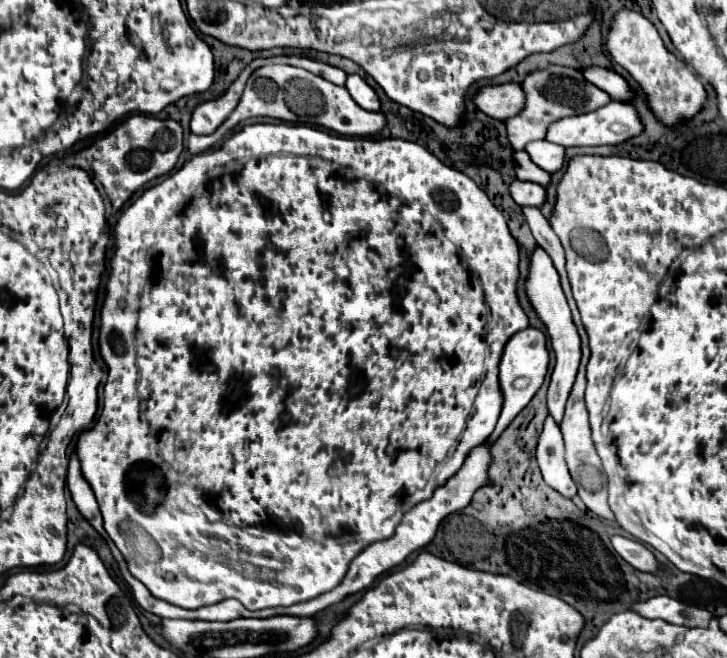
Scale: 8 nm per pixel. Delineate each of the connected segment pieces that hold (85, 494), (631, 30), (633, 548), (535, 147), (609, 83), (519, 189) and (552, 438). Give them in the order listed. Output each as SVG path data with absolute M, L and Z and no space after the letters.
M75 452L71 454L71 462L69 462L69 476L67 476L67 486L71 490L73 502L77 504L79 512L95 526L95 530L99 534L105 536L105 528L103 528L103 516L99 510L99 504L95 500L95 494L91 492L91 486L83 480L83 474L79 472L79 456L75 456Z
M621 10L613 18L613 26L607 36L607 50L613 56L613 60L621 64L641 84L643 92L647 92L649 96L651 110L665 126L689 120L701 110L705 100L703 84L693 76L687 62L679 60L663 46L663 40L655 26L647 18L643 20L639 12Z
M613 536L611 544L621 554L621 558L627 560L633 568L637 568L641 572L657 572L659 570L659 562L657 562L655 554L651 550L647 550L641 542L629 540L623 536Z
M547 140L531 142L531 144L527 144L525 150L529 152L531 160L547 172L557 172L565 164L565 148L557 146L557 144L551 144Z
M587 68L587 70L583 70L583 76L589 82L597 84L601 90L605 90L609 96L613 96L613 100L629 102L629 100L635 98L635 92L627 84L627 80L623 76L619 76L615 70L607 70L607 68Z
M515 180L511 184L511 196L513 200L519 204L519 206L533 206L533 208L539 208L545 204L547 200L547 194L545 194L545 188L535 184L535 182L521 182L521 180Z
M547 416L545 428L539 436L537 462L543 472L543 480L551 488L555 488L565 498L573 498L577 494L575 482L571 480L571 474L567 472L567 464L563 460L563 436L551 416Z

